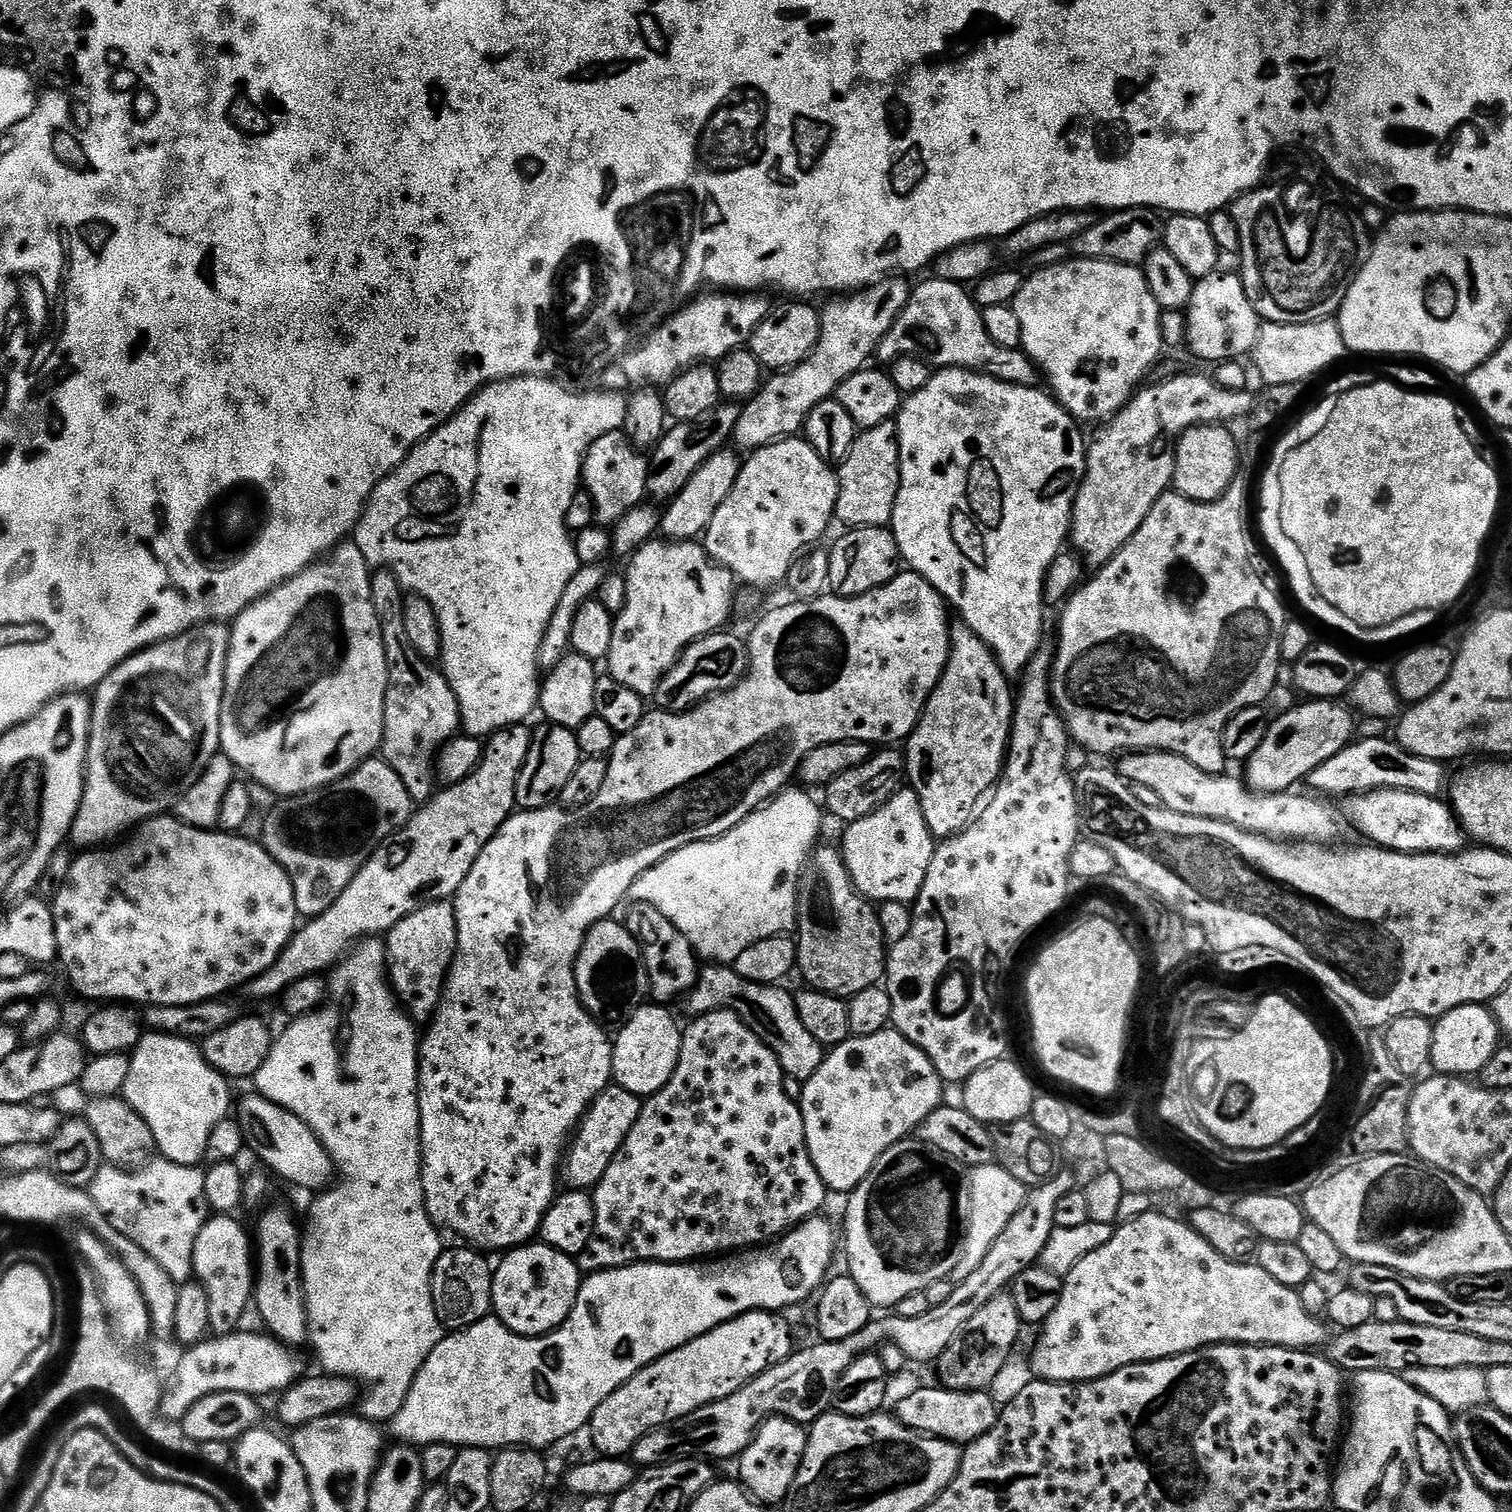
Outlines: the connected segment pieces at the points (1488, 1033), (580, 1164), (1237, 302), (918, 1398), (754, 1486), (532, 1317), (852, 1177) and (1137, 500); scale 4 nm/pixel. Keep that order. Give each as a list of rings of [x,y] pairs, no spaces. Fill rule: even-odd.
[[[1463,1004],[1439,1017],[1434,1024],[1434,1050],[1431,1067],[1445,1076],[1472,1078],[1483,1073],[1485,1066],[1502,1046],[1502,1029],[1491,1007]]]
[[[610,1086],[591,1104],[588,1113],[581,1120],[579,1128],[576,1129],[562,1161],[562,1176],[565,1181],[568,1179],[567,1187],[569,1189],[595,1189],[602,1174],[606,1174],[606,1166],[610,1166],[610,1162],[614,1162],[614,1154],[618,1154],[618,1150],[622,1150],[622,1142],[626,1142],[626,1134],[630,1134],[630,1130],[634,1130],[634,1122],[638,1122],[641,1103],[641,1097],[630,1094],[630,1090],[619,1086]]]
[[[1213,274],[1205,280],[1195,281],[1186,309],[1186,347],[1193,357],[1211,362],[1247,357],[1256,345],[1262,323],[1239,275],[1220,275]]]
[[[916,1388],[908,1392],[896,1404],[894,1415],[910,1430],[922,1432],[925,1436],[942,1438],[952,1444],[967,1446],[974,1443],[996,1425],[1001,1405],[991,1396],[991,1391],[963,1392],[953,1388]]]
[[[772,1416],[769,1420],[764,1421],[760,1425],[760,1429],[756,1431],[755,1436],[752,1437],[750,1444],[746,1446],[746,1450],[740,1453],[738,1457],[738,1465],[740,1464],[738,1480],[744,1491],[753,1500],[765,1506],[771,1506],[771,1504],[783,1505],[784,1499],[790,1494],[790,1486],[794,1486],[794,1478],[802,1466],[802,1458],[806,1454],[807,1445],[808,1428],[805,1425],[788,1420],[785,1416]]]
[[[543,1242],[522,1244],[501,1260],[492,1274],[492,1312],[496,1319],[519,1336],[546,1336],[560,1327],[578,1298],[582,1279],[579,1263]]]
[[[895,1030],[852,1036],[831,1049],[816,1073],[803,1081],[798,1101],[808,1153],[825,1188],[849,1194],[853,1192],[866,1174],[874,1170],[874,1162],[878,1162],[878,1158],[882,1158],[890,1146],[899,1140],[909,1139],[923,1120],[930,1118],[930,1114],[943,1105],[944,1085],[945,1081],[941,1080],[927,1054]]]
[[[1176,376],[1165,384],[1153,388],[1144,386],[1133,395],[1120,415],[1107,421],[1099,429],[1096,441],[1087,445],[1088,465],[1072,507],[1072,530],[1070,544],[1089,565],[1103,566],[1119,552],[1120,547],[1142,526],[1146,514],[1173,487],[1172,475],[1176,465],[1176,445],[1181,436],[1192,428],[1211,422],[1224,426],[1227,420],[1247,417],[1252,412],[1254,400],[1248,392],[1231,392],[1219,388],[1215,379],[1204,376]]]

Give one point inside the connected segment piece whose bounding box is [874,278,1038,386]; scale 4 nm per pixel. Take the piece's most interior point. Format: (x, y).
(941, 326)

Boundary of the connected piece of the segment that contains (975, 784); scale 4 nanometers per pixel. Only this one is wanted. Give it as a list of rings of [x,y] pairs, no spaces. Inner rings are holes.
[[[963,622],[952,630],[952,653],[936,689],[928,696],[920,721],[906,741],[906,776],[918,794],[923,817],[935,839],[945,840],[964,832],[986,812],[993,801],[993,789],[1006,767],[1008,745],[1014,723],[1014,692],[1008,689],[992,652],[982,638]]]

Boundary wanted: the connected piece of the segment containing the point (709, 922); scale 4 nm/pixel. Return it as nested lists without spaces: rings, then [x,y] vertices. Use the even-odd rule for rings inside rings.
[[[792,786],[785,791],[779,792],[767,804],[751,812],[745,820],[738,822],[738,826],[734,826],[718,839],[695,840],[693,844],[682,846],[678,850],[671,852],[666,858],[662,858],[662,862],[658,862],[650,870],[646,870],[646,874],[642,874],[636,879],[634,886],[630,886],[628,900],[632,904],[649,904],[658,910],[662,910],[662,914],[666,914],[666,918],[670,918],[670,922],[674,922],[674,926],[678,926],[680,933],[690,942],[690,946],[696,952],[697,957],[725,966],[735,965],[738,954],[742,954],[742,950],[750,950],[750,946],[754,946],[754,942],[762,942],[766,938],[774,938],[775,936],[791,933],[798,924],[798,909],[800,908],[800,897],[802,895],[802,877],[805,875],[806,865],[809,863],[810,857],[817,847],[818,841],[816,839],[820,836],[821,808],[819,803],[816,805],[807,796],[807,794],[809,795],[807,791],[801,790],[799,787],[796,787],[796,789],[795,787]]]

